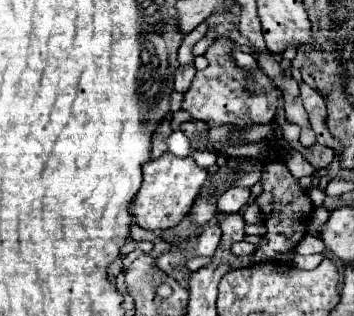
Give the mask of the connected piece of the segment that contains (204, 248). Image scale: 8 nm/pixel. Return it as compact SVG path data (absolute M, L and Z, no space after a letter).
M208 226L198 238L196 238L196 248L194 248L194 254L196 256L212 256L220 244L220 236L222 236L222 230L220 226Z

